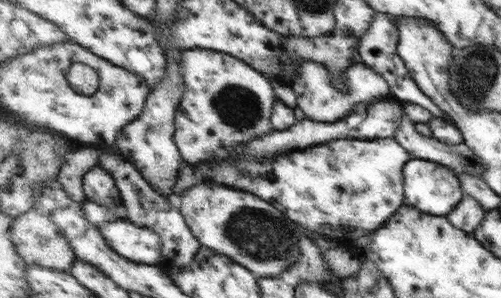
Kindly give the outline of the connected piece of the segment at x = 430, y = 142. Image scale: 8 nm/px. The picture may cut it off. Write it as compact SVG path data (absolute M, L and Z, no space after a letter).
M406 115L402 120L402 127L397 130L395 139L406 147L406 150L409 150L414 157L450 166L458 174L458 177L468 173L480 175L480 178L483 178L485 165L465 142L450 145L432 135L424 136L418 132L416 124Z

